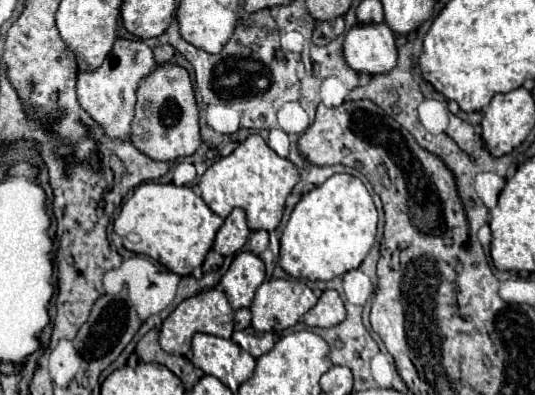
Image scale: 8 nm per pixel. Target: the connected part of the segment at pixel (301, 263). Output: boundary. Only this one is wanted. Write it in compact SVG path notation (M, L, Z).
M334 174L294 206L280 238L280 266L302 280L332 280L362 264L376 238L378 212L360 178Z

